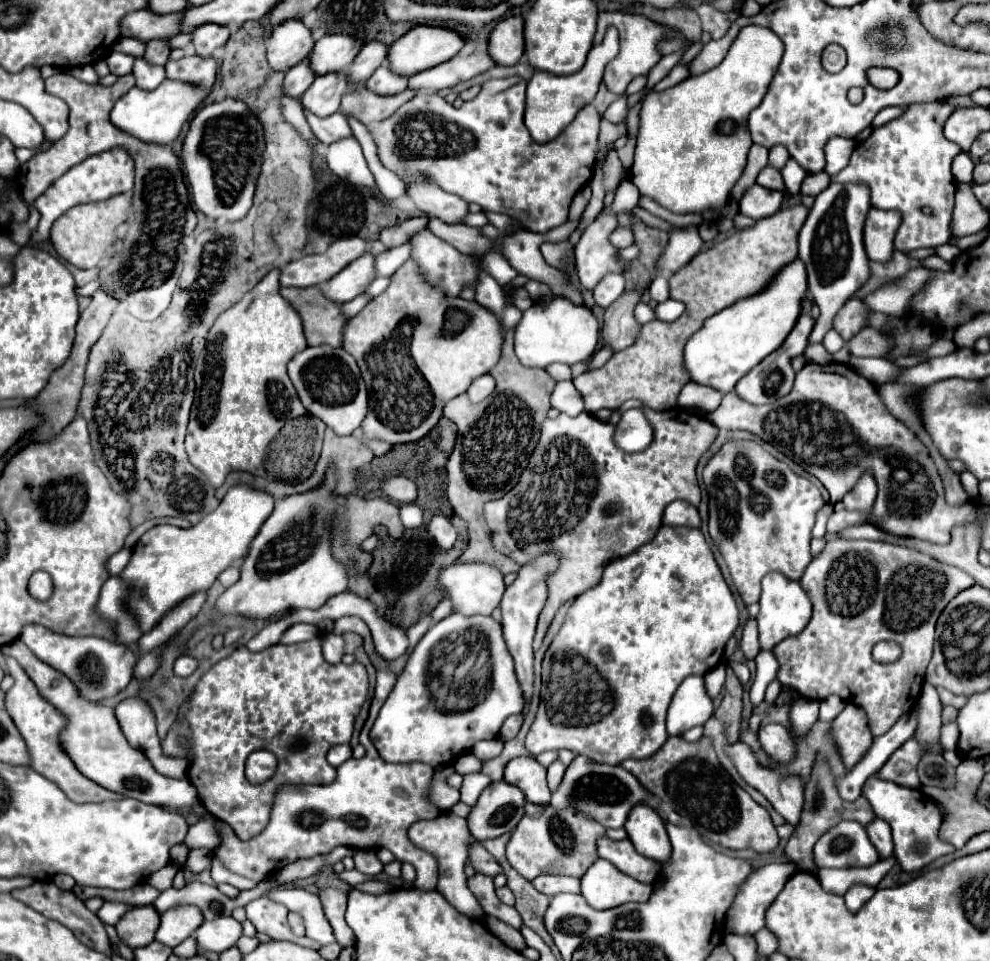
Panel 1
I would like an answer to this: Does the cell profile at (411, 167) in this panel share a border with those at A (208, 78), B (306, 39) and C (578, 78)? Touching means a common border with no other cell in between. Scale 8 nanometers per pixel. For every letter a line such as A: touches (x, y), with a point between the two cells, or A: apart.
A: apart
B: apart
C: touches (556, 135)

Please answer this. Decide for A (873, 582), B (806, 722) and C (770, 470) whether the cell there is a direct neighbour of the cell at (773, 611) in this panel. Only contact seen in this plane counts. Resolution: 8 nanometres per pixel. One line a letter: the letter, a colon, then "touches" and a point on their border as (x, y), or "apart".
A: touches (807, 622)
B: apart
C: touches (774, 571)

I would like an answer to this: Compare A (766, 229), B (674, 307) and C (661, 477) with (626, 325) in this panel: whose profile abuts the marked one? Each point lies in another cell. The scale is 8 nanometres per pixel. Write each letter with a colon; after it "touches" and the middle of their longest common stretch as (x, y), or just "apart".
A: touches (632, 343)
B: apart
C: apart

